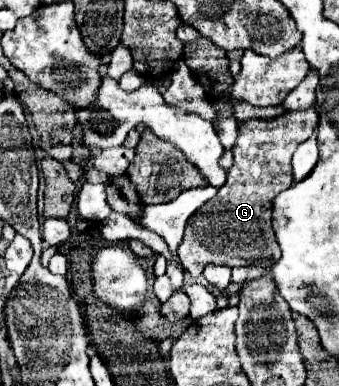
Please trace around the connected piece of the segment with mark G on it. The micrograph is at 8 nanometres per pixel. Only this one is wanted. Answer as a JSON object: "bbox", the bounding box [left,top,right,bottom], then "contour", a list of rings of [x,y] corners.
{"bbox":[178,108,318,278],"contour":[[[314,108],[284,112],[274,120],[248,120],[238,124],[238,138],[232,148],[234,166],[228,172],[228,180],[204,208],[192,214],[184,240],[178,246],[182,266],[192,278],[198,278],[206,264],[270,268],[280,260],[280,246],[270,222],[272,200],[294,184],[290,158],[298,144],[310,138],[316,126],[318,114]]]}

